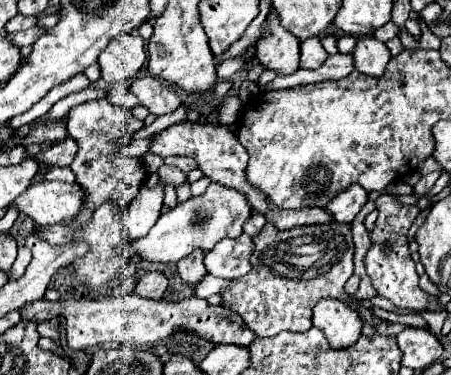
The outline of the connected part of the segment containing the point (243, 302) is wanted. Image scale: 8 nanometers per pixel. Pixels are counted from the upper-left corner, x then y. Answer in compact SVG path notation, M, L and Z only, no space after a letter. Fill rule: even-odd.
M266 222L264 230L258 232L258 236L254 236L254 252L250 256L250 264L252 270L242 276L242 278L234 278L230 280L230 286L220 290L222 296L222 306L234 310L246 324L246 328L250 328L256 336L274 336L282 330L286 332L306 332L310 330L312 322L312 308L318 300L322 298L336 298L342 302L358 302L364 308L370 308L377 317L384 318L392 323L402 323L412 326L412 328L428 328L426 320L418 314L402 315L389 312L381 308L377 308L370 304L370 300L354 300L354 296L350 296L344 290L346 280L352 276L354 272L354 242L352 242L352 226L350 224L338 224L338 222L330 222L330 224L314 224L314 226L302 226L302 228L310 228L308 234L302 236L288 236L288 230L278 230L272 222Z

